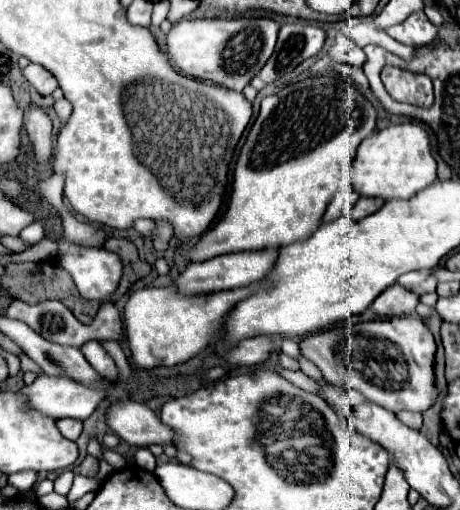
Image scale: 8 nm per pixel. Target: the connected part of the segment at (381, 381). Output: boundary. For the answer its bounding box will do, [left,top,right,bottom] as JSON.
[299,315,437,413]

